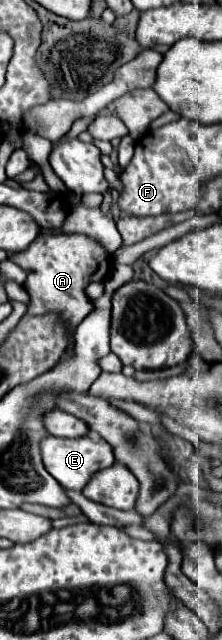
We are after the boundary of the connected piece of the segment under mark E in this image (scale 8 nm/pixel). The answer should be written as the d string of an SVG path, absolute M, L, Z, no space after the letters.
M47 435L45 439L41 439L41 457L43 457L45 469L65 489L73 489L73 491L83 491L83 487L89 483L93 473L97 473L105 467L111 467L115 463L113 449L109 447L109 443L105 443L105 439L91 439L91 437L63 439L63 437Z

